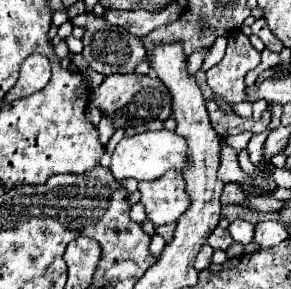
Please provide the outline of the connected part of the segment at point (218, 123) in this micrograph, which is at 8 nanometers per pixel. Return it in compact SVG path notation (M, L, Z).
M208 100L206 108L208 108L208 114L210 114L212 128L222 138L232 136L232 134L240 134L244 130L250 130L250 132L258 134L258 132L264 132L268 128L268 124L270 124L270 110L266 110L258 122L254 122L254 120L244 120L244 118L232 114L232 112L224 112L214 100Z

